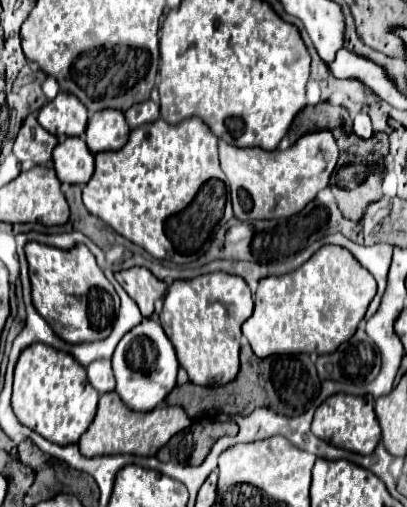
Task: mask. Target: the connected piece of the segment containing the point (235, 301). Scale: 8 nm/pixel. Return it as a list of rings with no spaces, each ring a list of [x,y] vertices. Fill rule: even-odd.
[[[211,272],[193,280],[175,280],[165,296],[165,304],[161,310],[161,326],[175,346],[179,364],[187,370],[189,380],[193,384],[227,384],[237,376],[240,369],[241,324],[253,312],[253,298],[247,282],[241,276],[233,276],[227,272]]]

